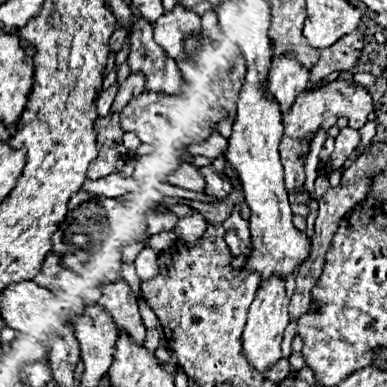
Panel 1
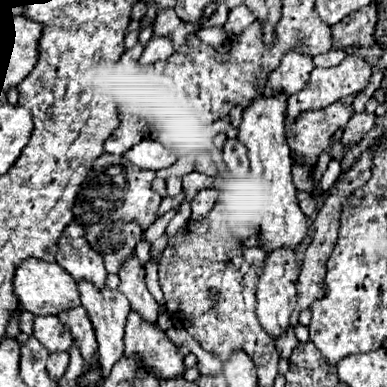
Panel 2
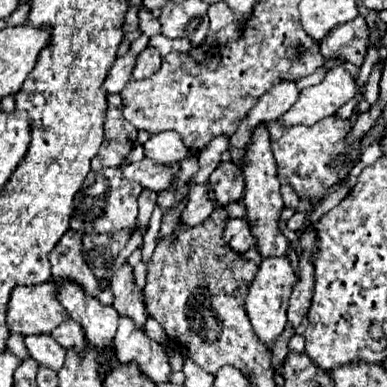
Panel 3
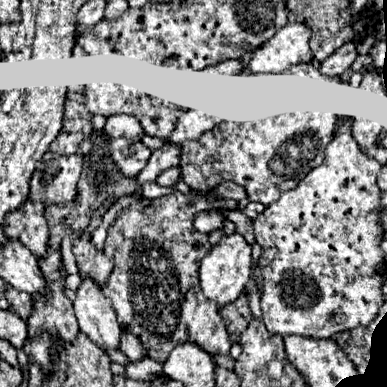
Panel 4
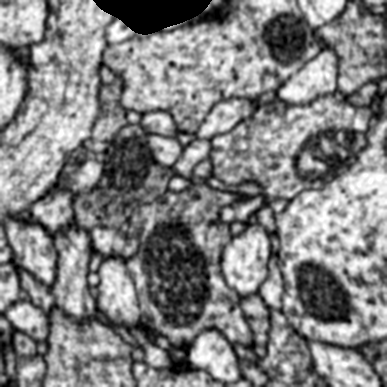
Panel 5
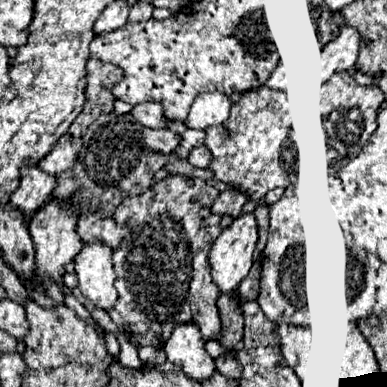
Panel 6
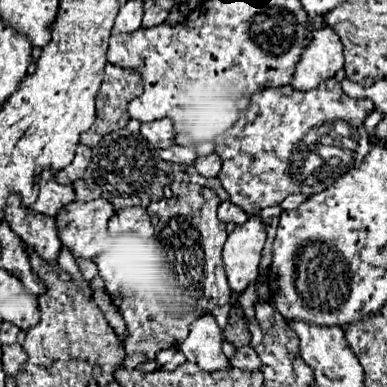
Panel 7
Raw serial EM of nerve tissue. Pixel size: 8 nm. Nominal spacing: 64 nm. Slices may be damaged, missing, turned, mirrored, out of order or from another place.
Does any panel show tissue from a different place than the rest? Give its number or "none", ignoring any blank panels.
none

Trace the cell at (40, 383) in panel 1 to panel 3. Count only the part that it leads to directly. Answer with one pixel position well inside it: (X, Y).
(48, 380)

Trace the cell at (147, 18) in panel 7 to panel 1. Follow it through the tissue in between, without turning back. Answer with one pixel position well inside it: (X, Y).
(134, 86)

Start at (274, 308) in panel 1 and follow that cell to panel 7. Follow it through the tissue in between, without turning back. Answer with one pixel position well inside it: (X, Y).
(244, 247)

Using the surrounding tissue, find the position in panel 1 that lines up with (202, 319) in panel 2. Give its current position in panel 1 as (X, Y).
(189, 337)

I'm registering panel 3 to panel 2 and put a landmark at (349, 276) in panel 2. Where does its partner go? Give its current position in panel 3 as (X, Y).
(339, 290)

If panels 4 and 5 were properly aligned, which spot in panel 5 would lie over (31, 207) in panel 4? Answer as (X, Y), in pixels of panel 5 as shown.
(56, 200)

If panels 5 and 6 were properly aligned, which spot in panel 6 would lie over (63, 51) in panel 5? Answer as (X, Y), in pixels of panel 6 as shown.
(46, 51)

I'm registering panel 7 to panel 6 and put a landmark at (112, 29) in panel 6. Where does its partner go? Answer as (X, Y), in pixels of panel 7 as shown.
(125, 37)

